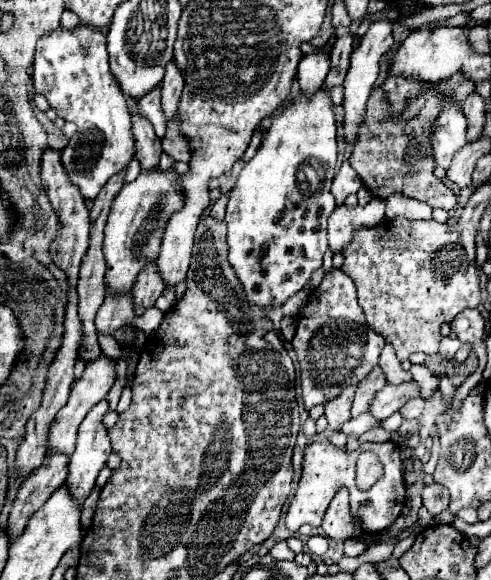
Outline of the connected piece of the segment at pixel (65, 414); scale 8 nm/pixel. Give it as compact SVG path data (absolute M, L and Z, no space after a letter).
M104 354L100 356L100 360L98 360L96 364L86 364L86 370L84 370L82 378L76 380L76 382L72 384L72 392L70 392L70 398L68 398L66 406L56 414L56 418L54 418L52 426L50 426L46 456L52 456L54 452L62 452L62 454L66 454L66 456L72 456L72 452L74 452L74 444L76 444L76 432L78 432L80 420L84 420L84 416L88 414L88 410L108 394L108 390L112 388L114 380L116 380L114 360L106 358Z

